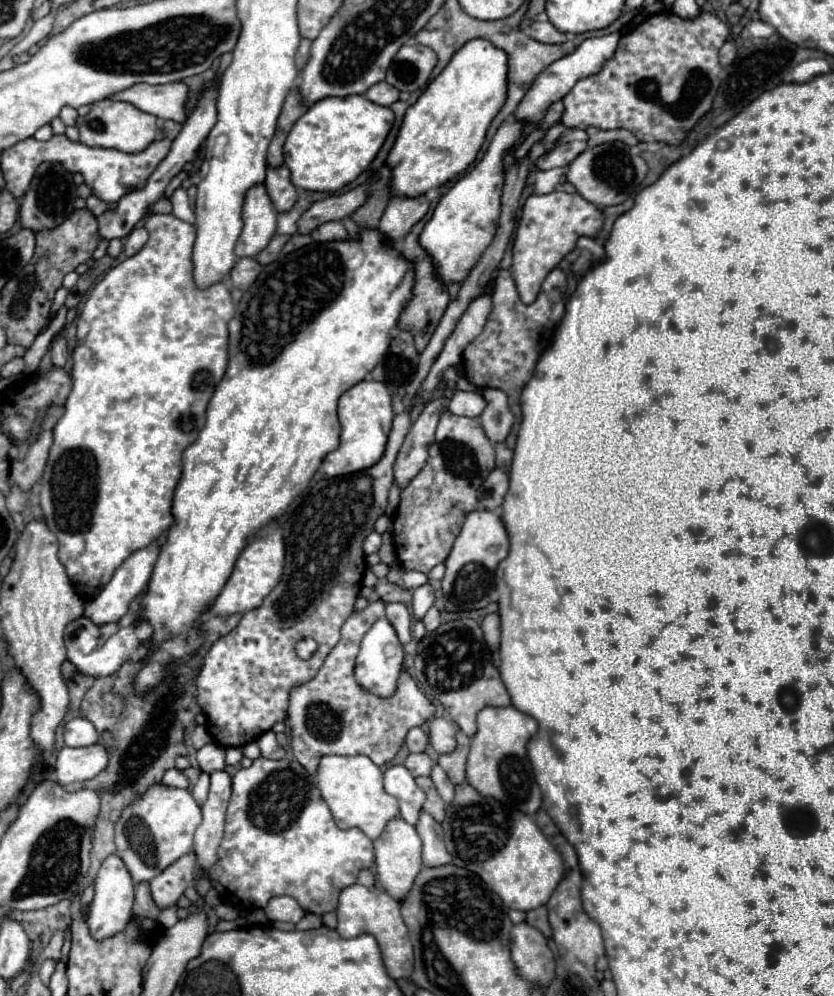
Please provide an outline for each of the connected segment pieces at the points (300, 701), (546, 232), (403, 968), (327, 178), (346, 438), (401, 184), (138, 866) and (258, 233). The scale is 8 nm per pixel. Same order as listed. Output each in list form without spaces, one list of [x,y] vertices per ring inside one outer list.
[[[382,598],[372,600],[364,610],[356,610],[342,626],[342,638],[326,656],[318,674],[300,686],[294,686],[290,692],[288,724],[292,728],[292,750],[296,760],[306,768],[308,774],[314,774],[318,762],[326,754],[368,754],[378,766],[386,766],[394,760],[410,728],[426,724],[436,708],[420,692],[406,666],[400,670],[396,692],[388,698],[364,690],[354,678],[356,654],[360,642],[370,626],[384,616],[386,602]]]
[[[550,192],[550,194],[532,194],[522,206],[522,216],[518,220],[516,238],[512,246],[512,278],[518,288],[518,296],[524,304],[532,304],[540,292],[544,278],[550,274],[558,262],[574,250],[580,236],[594,238],[604,224],[602,210],[584,200],[578,192]]]
[[[352,884],[340,892],[340,902],[336,908],[338,914],[338,928],[336,932],[342,938],[354,938],[360,934],[370,934],[376,938],[382,950],[384,966],[388,974],[398,980],[398,978],[408,978],[412,974],[412,944],[408,938],[406,924],[400,916],[400,902],[394,900],[388,892],[378,890],[378,888],[366,888],[360,884]]]
[[[332,96],[316,102],[296,120],[284,144],[284,164],[290,168],[292,184],[318,192],[344,188],[376,158],[392,128],[392,120],[390,108],[370,102],[366,96]]]
[[[376,380],[358,382],[356,386],[352,386],[350,390],[346,390],[340,396],[338,418],[340,418],[340,426],[342,426],[340,446],[322,460],[322,470],[330,478],[366,470],[368,466],[374,466],[382,458],[384,446],[388,442],[388,430],[390,430],[392,418],[394,418],[392,398],[390,398],[386,386]]]
[[[476,38],[476,40],[466,42],[452,56],[450,64],[440,72],[440,76],[436,76],[428,84],[422,96],[406,110],[396,142],[386,158],[386,164],[392,170],[390,184],[388,184],[390,196],[400,196],[400,198],[422,196],[430,188],[450,182],[476,160],[476,154],[484,142],[486,130],[506,100],[506,84],[508,84],[506,82],[506,72],[508,72],[506,60],[508,58],[504,58],[502,50],[496,50],[490,42],[484,42],[482,38]]]
[[[154,784],[132,806],[124,808],[116,824],[116,854],[124,860],[134,882],[152,880],[180,856],[192,852],[192,838],[200,822],[200,806],[188,790]]]
[[[256,184],[248,190],[242,208],[244,228],[236,242],[236,256],[256,256],[262,252],[276,232],[276,210],[264,184]]]

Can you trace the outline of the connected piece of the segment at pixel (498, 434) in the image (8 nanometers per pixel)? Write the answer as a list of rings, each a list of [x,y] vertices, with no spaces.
[[[482,390],[488,406],[478,418],[492,442],[504,442],[514,424],[514,414],[508,408],[508,396],[502,390]]]

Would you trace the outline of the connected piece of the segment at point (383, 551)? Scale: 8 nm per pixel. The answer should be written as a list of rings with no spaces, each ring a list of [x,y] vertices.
[[[390,532],[382,534],[382,546],[378,550],[378,556],[380,556],[380,562],[392,566],[396,562],[396,554],[394,554],[394,546],[392,546],[392,536]]]

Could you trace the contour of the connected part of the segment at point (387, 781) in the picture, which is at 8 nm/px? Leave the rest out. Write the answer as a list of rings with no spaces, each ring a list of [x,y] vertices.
[[[390,766],[384,770],[384,790],[400,802],[400,816],[416,826],[426,794],[416,786],[414,776],[404,766]]]

